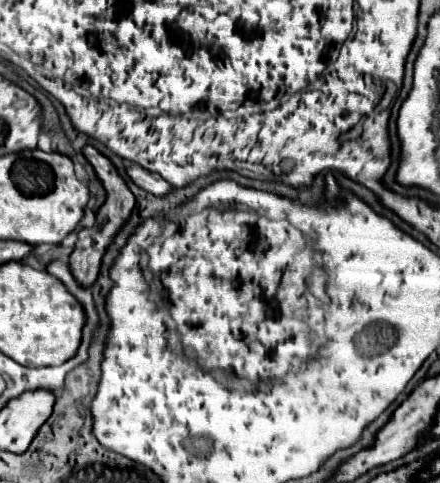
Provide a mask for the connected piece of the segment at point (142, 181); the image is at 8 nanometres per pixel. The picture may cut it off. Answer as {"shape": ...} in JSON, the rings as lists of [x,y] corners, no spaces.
{"shape":[[[127,162],[125,170],[127,170],[127,176],[129,176],[139,188],[143,188],[143,190],[147,190],[147,192],[153,192],[153,194],[157,194],[157,196],[165,196],[165,194],[171,190],[171,184],[165,182],[159,174],[149,172],[149,170],[141,168],[141,166],[135,166],[133,162]]]}

